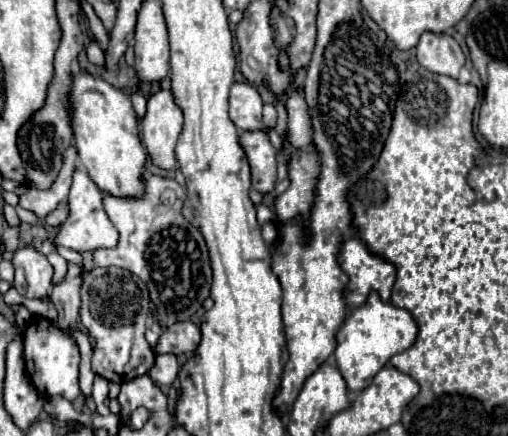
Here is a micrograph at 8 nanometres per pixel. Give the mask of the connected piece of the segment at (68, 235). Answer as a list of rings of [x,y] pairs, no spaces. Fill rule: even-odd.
[[[77,169],[73,173],[73,185],[69,191],[69,219],[61,225],[61,231],[57,233],[57,237],[51,237],[49,241],[53,245],[69,247],[79,253],[85,253],[85,251],[95,253],[97,249],[117,247],[119,233],[103,209],[103,193],[99,191],[99,187],[89,179],[89,175],[83,169]]]

